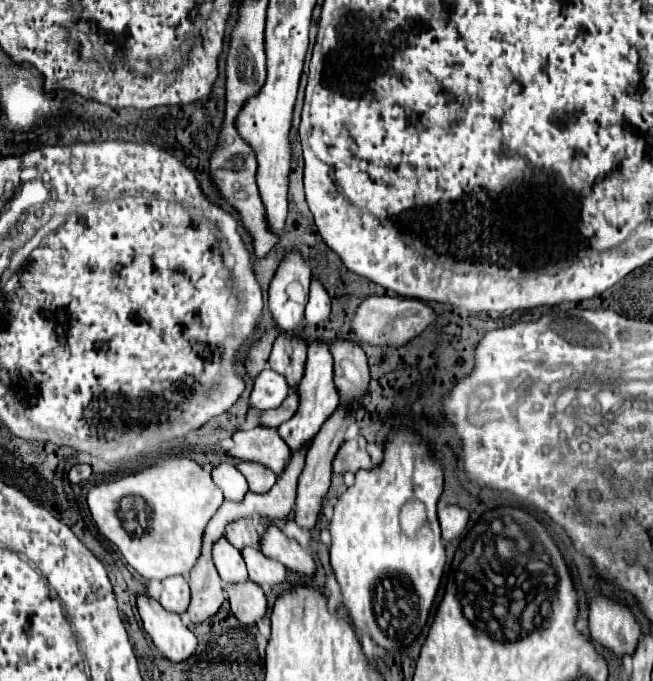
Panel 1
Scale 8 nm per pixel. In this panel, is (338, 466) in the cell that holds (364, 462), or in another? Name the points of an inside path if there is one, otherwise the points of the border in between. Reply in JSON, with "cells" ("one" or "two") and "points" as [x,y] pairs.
{"cells":"one","points":[[351,463]]}

